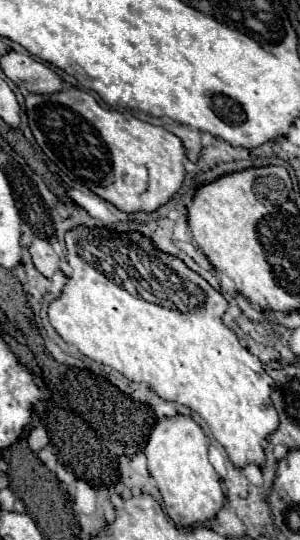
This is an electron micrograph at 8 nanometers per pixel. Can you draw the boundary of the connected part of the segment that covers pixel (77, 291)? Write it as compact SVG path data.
M85 225L67 231L65 259L71 267L71 275L67 275L61 295L53 299L47 309L53 329L65 343L75 345L89 359L113 367L131 381L149 383L159 397L197 411L237 467L247 463L261 465L265 461L261 443L279 425L277 411L269 399L275 381L265 373L263 363L251 355L239 343L239 337L223 323L223 315L229 307L227 299L179 257L159 251L153 241L139 231L131 231L131 241L141 245L141 253L169 279L175 279L175 303L147 303L141 297L129 295L77 253L81 239L103 235L117 233Z

